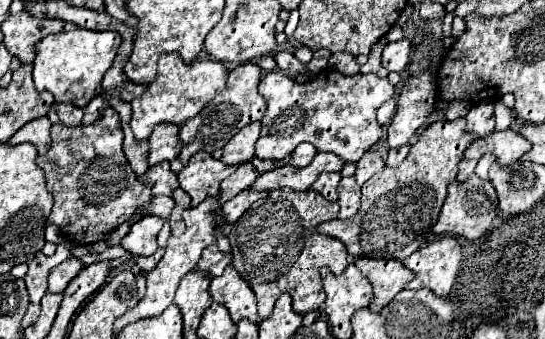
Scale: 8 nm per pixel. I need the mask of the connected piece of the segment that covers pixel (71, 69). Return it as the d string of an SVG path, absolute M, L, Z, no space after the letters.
M73 29L47 35L35 45L37 53L33 61L35 89L49 91L55 97L55 103L71 103L77 107L85 107L95 95L97 87L101 85L105 71L111 67L121 41L123 39L113 31L89 31L89 29Z

